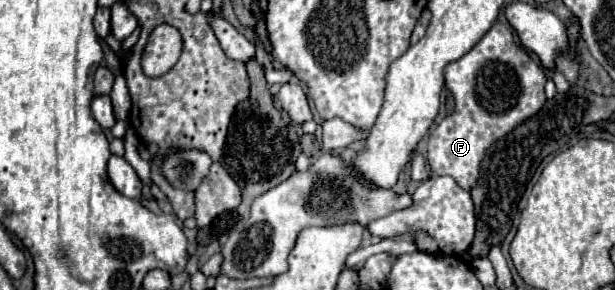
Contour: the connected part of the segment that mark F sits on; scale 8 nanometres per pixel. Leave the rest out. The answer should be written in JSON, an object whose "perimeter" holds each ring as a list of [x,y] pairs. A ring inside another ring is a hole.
{"perimeter":[[[495,22],[463,58],[445,68],[445,86],[455,98],[455,110],[429,134],[427,162],[431,170],[439,176],[447,174],[461,188],[471,190],[485,150],[545,104],[545,82],[547,76],[537,58],[515,44],[509,28]]]}

